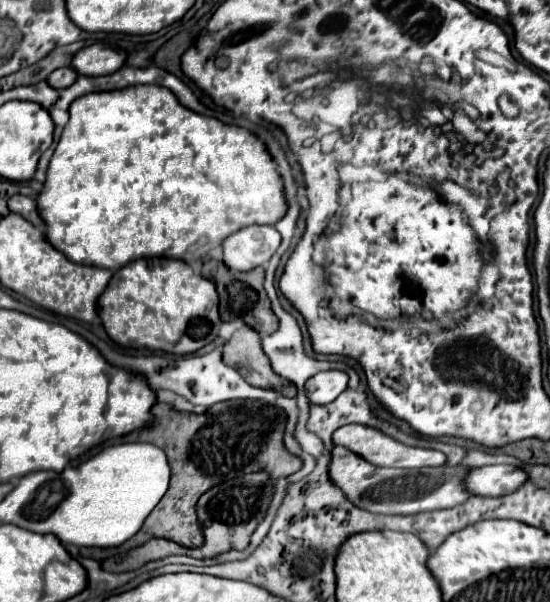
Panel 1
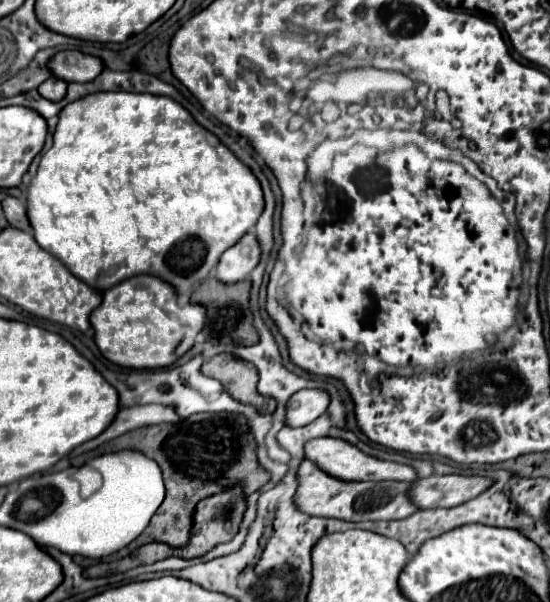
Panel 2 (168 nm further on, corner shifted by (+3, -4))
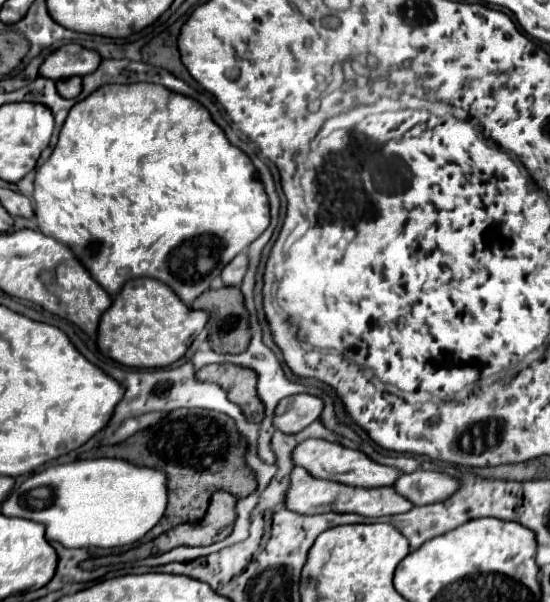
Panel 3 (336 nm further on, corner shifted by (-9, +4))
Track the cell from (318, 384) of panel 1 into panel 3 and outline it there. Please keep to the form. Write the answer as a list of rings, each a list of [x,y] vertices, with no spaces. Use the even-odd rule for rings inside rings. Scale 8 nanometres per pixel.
[[[298,393],[282,399],[276,407],[274,427],[284,433],[298,433],[322,415],[324,401],[310,393]]]

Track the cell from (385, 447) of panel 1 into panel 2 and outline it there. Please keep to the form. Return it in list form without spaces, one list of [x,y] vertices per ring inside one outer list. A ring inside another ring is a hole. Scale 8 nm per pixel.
[[[334,437],[310,439],[308,445],[304,445],[304,459],[316,463],[318,469],[324,469],[324,473],[328,473],[340,481],[414,481],[416,479],[416,471],[412,467],[374,459],[374,457],[362,453],[358,447],[354,447],[342,439],[334,439]]]

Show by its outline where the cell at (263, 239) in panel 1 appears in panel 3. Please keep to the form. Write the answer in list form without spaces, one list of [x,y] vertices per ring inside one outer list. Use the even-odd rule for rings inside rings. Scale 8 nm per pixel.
[[[246,251],[238,253],[238,255],[228,263],[228,267],[224,267],[224,271],[222,271],[224,285],[240,285],[242,279],[244,279],[244,275],[246,275],[246,271],[248,271],[248,263],[250,263],[250,259],[248,259]]]

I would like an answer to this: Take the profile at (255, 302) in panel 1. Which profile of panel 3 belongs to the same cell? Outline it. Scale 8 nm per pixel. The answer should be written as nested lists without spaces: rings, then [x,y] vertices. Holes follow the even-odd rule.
[[[220,287],[220,289],[208,289],[204,291],[194,303],[192,307],[196,309],[204,309],[208,311],[210,319],[208,319],[208,341],[210,347],[218,353],[242,353],[248,345],[250,345],[250,315],[248,309],[244,305],[244,295],[240,291],[240,287]]]

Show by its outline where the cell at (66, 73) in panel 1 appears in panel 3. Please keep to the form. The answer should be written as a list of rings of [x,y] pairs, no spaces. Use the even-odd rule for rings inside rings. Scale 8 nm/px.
[[[68,77],[68,79],[60,79],[56,81],[56,89],[62,97],[72,99],[82,91],[82,77]]]

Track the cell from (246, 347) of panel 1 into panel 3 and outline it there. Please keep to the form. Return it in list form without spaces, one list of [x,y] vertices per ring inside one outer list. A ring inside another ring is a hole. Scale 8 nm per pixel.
[[[220,363],[198,369],[196,377],[200,377],[200,381],[216,381],[218,385],[224,385],[230,401],[236,401],[250,421],[260,423],[264,419],[264,403],[256,393],[258,375],[252,369]]]

